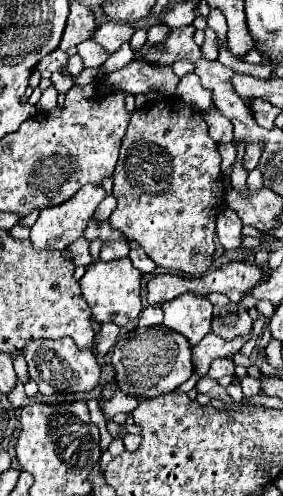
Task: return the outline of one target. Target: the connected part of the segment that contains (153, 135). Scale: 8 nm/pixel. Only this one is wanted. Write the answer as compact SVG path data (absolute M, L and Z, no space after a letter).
M175 96L135 110L113 178L119 206L109 226L137 242L165 270L195 278L205 274L215 254L215 222L227 206L217 144L207 134L203 114Z

